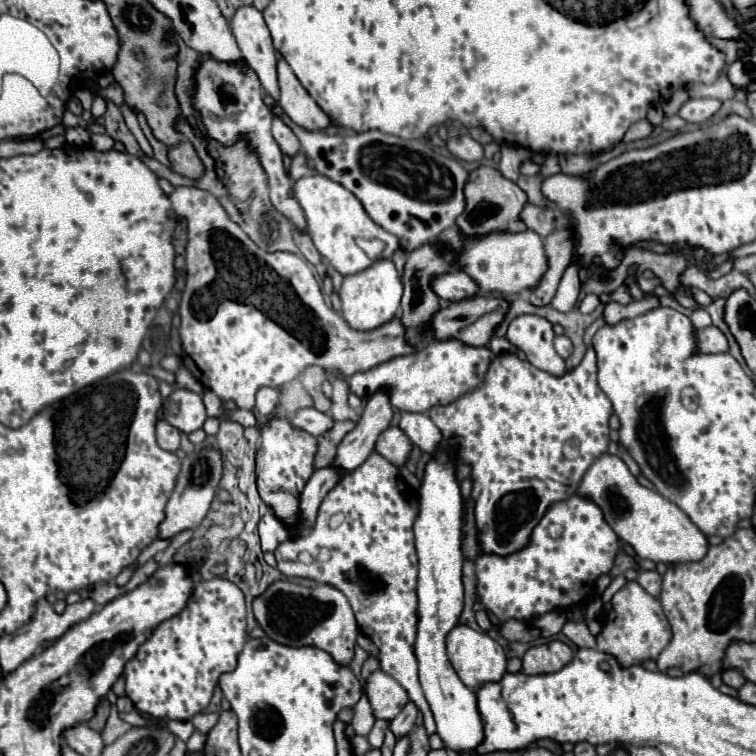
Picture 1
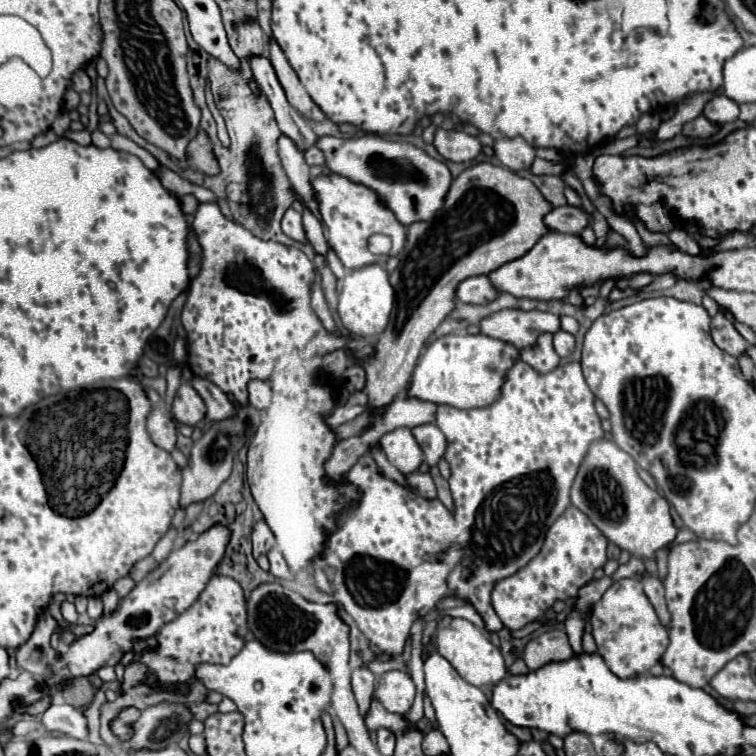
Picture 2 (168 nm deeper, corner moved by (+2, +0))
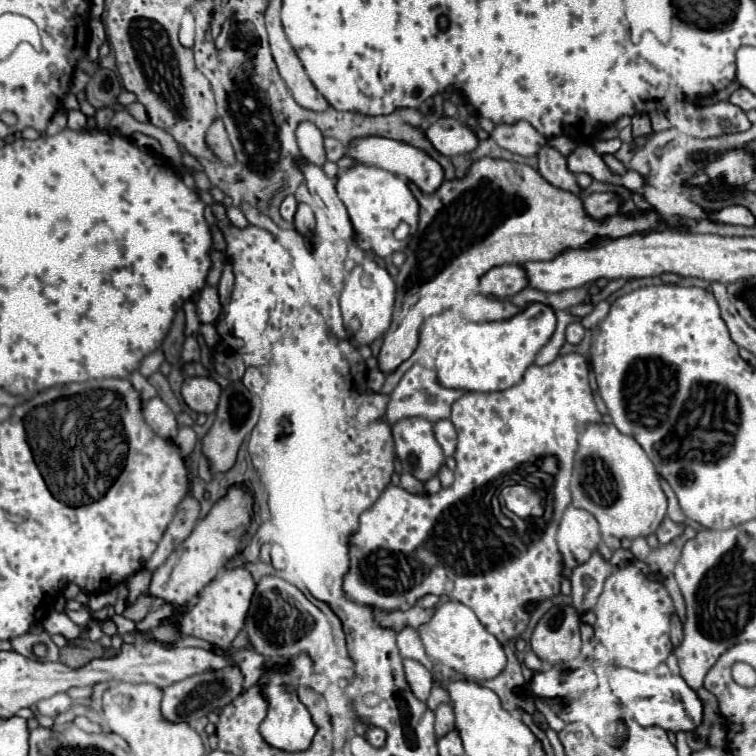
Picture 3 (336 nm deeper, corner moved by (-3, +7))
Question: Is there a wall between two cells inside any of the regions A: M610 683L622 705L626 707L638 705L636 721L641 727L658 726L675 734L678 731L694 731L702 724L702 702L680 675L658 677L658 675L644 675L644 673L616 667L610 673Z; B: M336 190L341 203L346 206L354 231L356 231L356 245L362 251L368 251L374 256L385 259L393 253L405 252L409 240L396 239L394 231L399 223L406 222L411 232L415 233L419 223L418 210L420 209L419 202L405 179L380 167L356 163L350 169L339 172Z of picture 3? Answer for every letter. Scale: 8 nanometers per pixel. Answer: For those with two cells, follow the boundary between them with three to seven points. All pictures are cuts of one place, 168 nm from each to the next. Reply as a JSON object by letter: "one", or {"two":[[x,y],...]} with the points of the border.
{"A":"one","B":"one"}

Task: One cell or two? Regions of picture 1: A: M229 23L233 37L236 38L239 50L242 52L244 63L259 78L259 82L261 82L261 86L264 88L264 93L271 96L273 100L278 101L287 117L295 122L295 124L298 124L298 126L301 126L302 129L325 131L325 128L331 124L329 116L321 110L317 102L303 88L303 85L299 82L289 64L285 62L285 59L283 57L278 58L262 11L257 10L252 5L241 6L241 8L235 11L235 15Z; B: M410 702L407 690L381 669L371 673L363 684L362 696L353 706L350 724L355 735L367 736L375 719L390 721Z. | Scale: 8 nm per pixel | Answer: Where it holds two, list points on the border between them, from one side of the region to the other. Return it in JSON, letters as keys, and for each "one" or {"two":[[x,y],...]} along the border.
{"A":{"two":[[277,57],[275,69],[279,89],[278,100]]},"B":{"two":[[364,686],[365,694],[376,718]]}}

